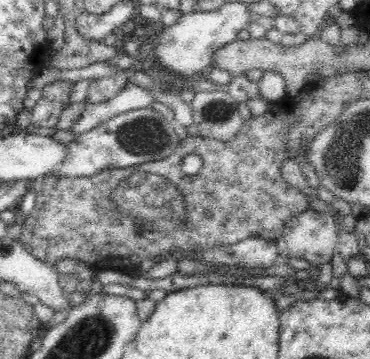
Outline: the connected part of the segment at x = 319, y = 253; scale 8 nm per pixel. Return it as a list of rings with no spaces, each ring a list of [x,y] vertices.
[[[308,208],[284,223],[281,239],[292,257],[322,265],[330,263],[338,249],[337,233],[330,214]]]

